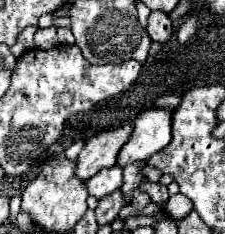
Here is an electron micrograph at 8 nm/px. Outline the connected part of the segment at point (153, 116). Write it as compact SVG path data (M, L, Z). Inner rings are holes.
M148 109L134 121L134 131L130 139L118 153L118 167L124 169L128 163L146 161L150 155L158 153L166 143L170 143L172 109Z

